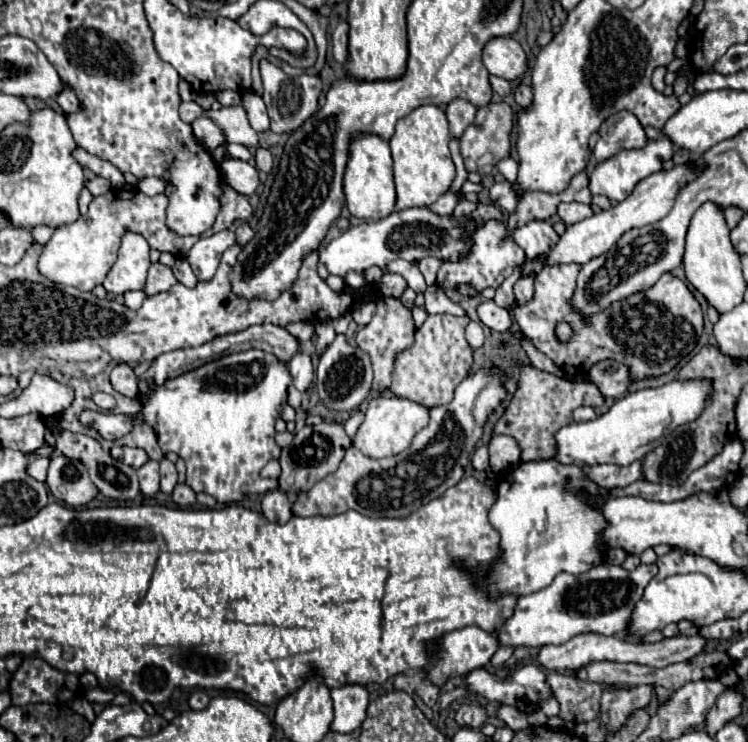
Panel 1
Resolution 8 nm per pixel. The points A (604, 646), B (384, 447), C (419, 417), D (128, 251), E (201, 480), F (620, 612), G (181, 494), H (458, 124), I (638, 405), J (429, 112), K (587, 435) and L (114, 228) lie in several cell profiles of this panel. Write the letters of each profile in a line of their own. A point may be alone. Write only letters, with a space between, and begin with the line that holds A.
A
B C
D
E
F
G
H
I K
J
L

